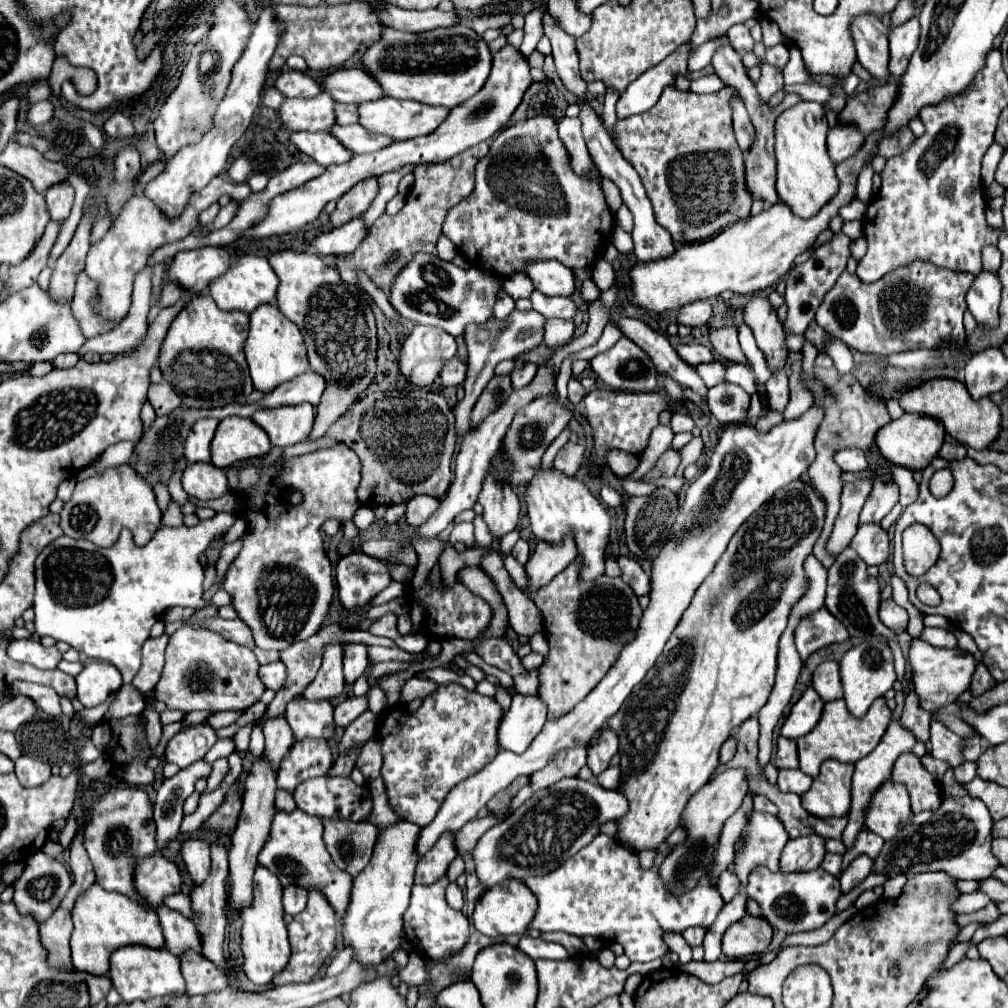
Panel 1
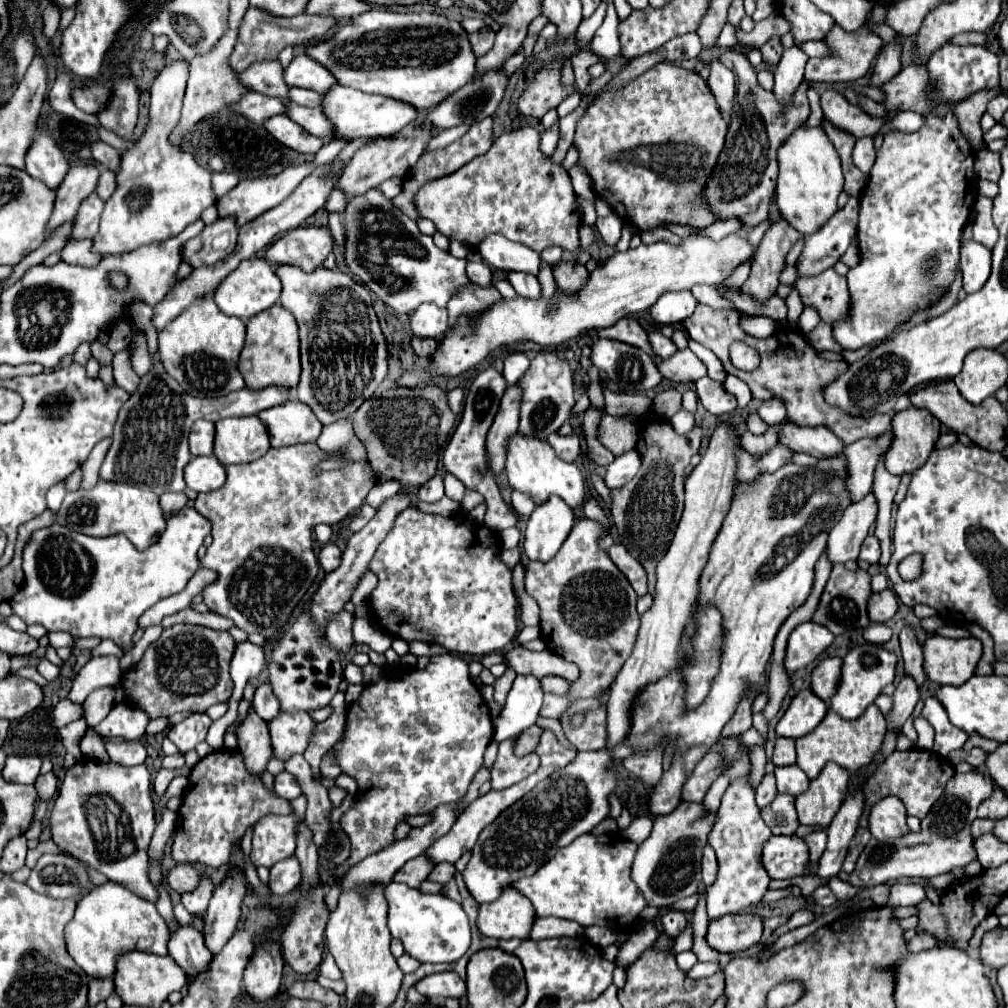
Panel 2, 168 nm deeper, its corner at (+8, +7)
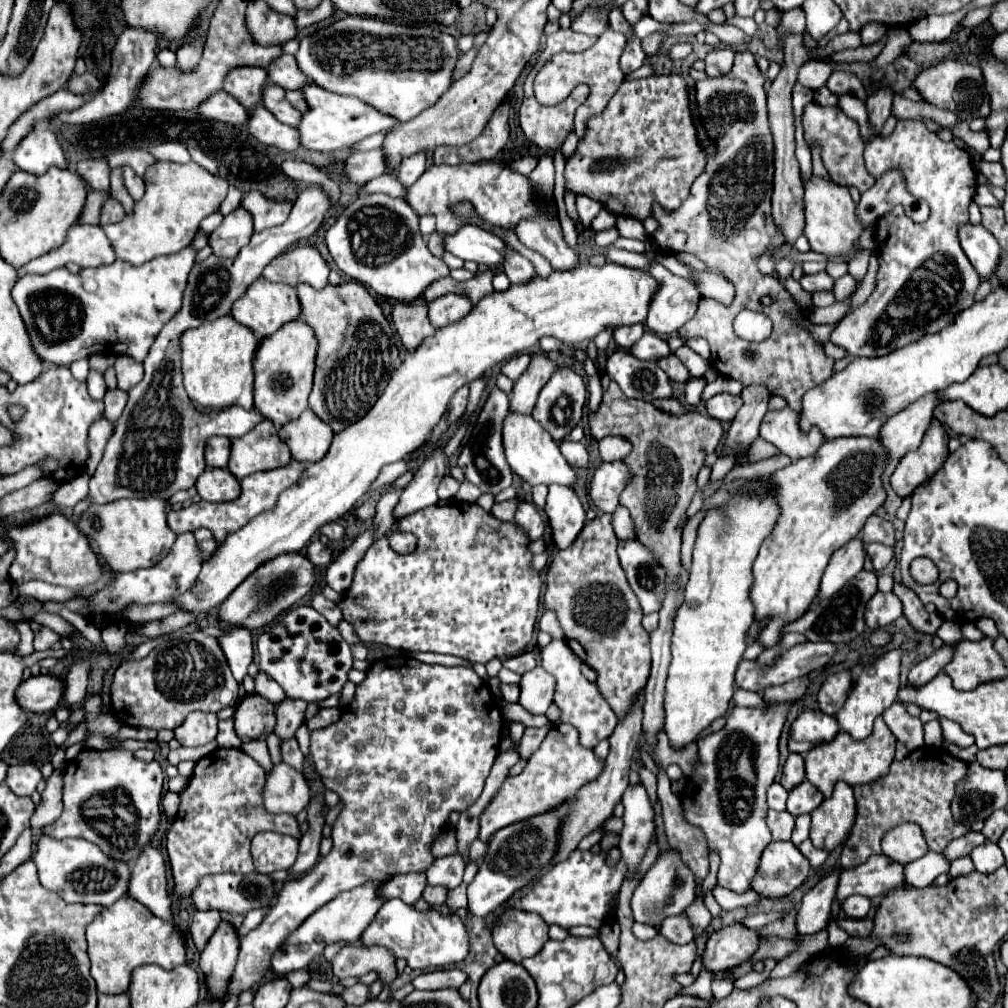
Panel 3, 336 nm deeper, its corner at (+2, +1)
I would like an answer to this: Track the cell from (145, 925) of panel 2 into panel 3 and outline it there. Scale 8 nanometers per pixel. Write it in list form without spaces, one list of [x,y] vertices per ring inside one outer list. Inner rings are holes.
[[[121,897],[115,905],[101,911],[87,929],[91,975],[97,991],[105,995],[127,993],[133,969],[153,963],[163,969],[175,969],[187,961],[185,939],[171,921],[155,917],[145,905],[133,897]]]

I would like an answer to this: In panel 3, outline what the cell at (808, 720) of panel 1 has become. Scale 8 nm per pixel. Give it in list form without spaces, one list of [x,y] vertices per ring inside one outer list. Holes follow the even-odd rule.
[[[803,711],[789,731],[789,751],[805,755],[817,745],[829,743],[839,733],[837,719],[821,711]]]

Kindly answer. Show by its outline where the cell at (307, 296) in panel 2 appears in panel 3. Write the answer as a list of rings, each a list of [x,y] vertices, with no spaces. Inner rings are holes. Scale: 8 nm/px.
[[[351,281],[351,283],[341,283],[337,287],[327,285],[323,289],[313,289],[311,285],[297,285],[297,293],[301,297],[303,319],[317,333],[317,341],[319,341],[315,383],[309,395],[309,407],[313,409],[313,413],[317,413],[317,417],[321,417],[337,433],[357,423],[381,397],[393,369],[399,365],[399,349],[393,337],[391,325],[385,319],[381,307],[361,283]]]

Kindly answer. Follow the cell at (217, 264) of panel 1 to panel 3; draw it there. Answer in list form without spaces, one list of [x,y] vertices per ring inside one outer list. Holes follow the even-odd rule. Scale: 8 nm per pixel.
[[[237,207],[223,217],[221,225],[211,233],[209,245],[219,257],[235,257],[253,235],[253,217],[247,209]]]

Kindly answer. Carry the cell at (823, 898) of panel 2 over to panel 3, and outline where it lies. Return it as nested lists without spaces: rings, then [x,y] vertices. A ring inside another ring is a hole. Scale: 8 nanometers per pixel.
[[[861,895],[847,897],[845,905],[843,905],[845,915],[851,917],[851,919],[865,919],[869,909],[871,909],[871,899],[869,897],[861,897]]]

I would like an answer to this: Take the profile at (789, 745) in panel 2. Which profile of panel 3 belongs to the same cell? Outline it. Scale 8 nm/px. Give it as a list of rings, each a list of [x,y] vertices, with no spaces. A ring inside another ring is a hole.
[[[791,753],[783,765],[783,773],[781,773],[781,785],[791,791],[793,787],[797,787],[801,781],[805,781],[805,763],[803,763],[803,755],[795,755]]]

